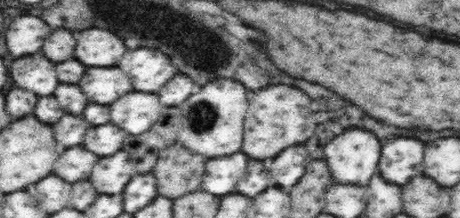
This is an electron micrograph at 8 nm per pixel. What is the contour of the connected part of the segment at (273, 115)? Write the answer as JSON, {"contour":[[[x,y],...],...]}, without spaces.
{"contour":[[[273,85],[259,91],[247,91],[247,97],[249,97],[249,111],[245,117],[243,151],[253,159],[275,157],[283,149],[313,137],[315,127],[301,127],[311,125],[311,121],[307,123],[307,115],[311,117],[311,111],[307,109],[311,99],[303,91],[293,89],[289,85]]]}

